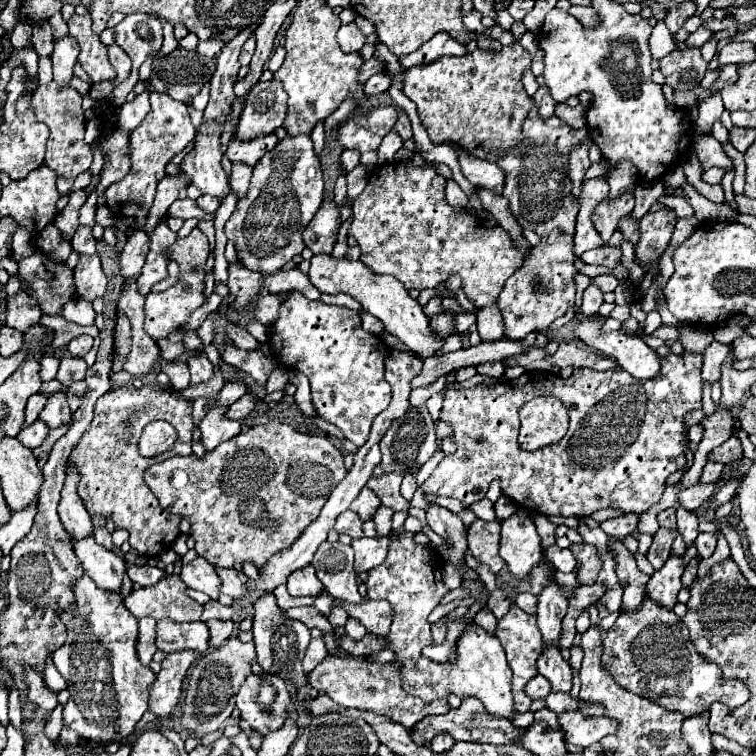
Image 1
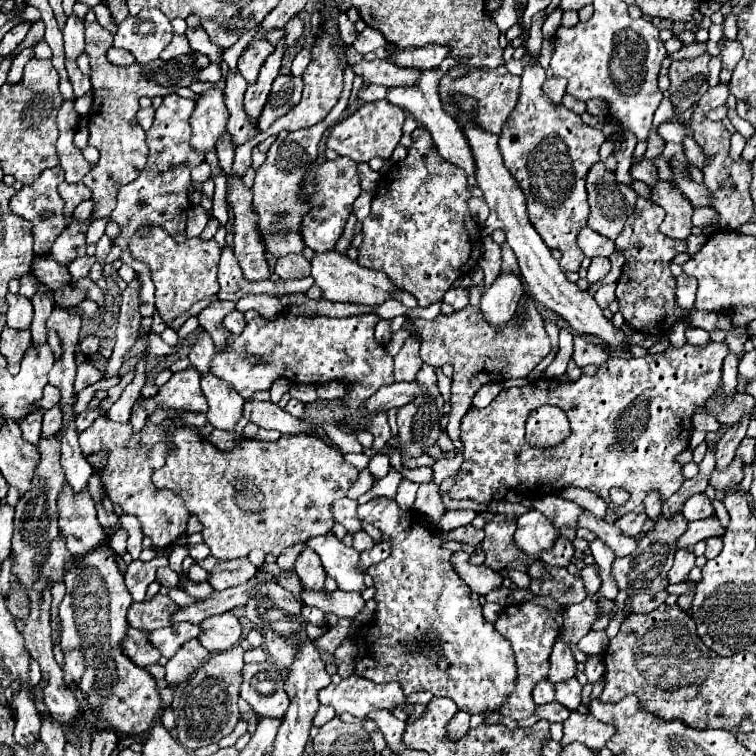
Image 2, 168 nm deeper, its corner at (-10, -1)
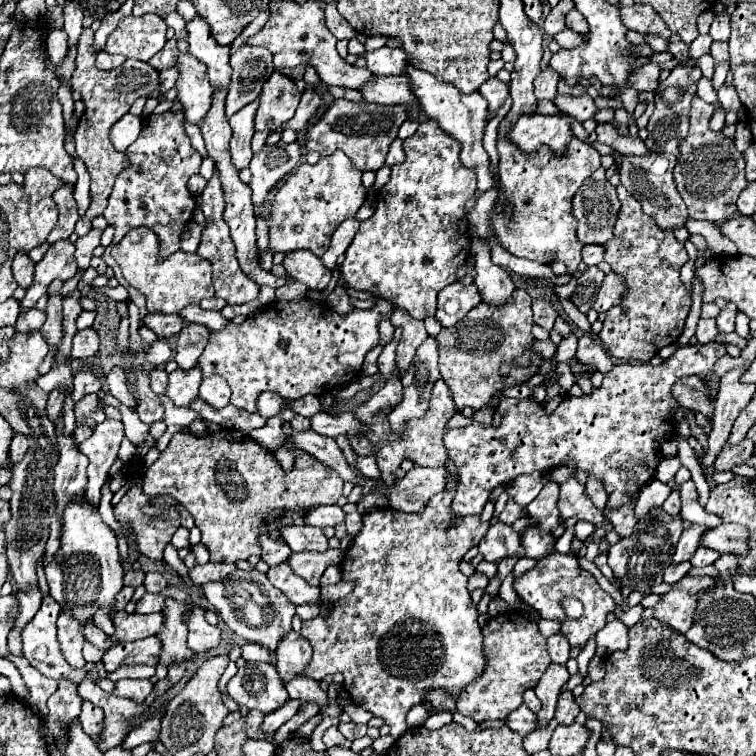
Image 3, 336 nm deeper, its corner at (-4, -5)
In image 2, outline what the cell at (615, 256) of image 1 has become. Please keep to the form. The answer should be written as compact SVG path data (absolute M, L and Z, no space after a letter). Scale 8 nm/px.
M591 258L591 266L589 266L589 274L587 274L587 280L589 284L597 282L599 278L603 278L607 272L611 270L611 262L609 258Z

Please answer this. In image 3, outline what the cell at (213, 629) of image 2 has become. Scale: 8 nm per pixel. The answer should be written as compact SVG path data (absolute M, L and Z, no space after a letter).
M193 606L187 618L187 626L189 626L189 648L193 652L207 652L215 648L221 640L221 630L205 620L205 610L201 606Z

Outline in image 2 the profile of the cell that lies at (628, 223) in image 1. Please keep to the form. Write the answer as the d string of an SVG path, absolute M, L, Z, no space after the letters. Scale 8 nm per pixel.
M639 198L635 212L627 218L623 232L617 236L615 246L625 252L623 272L617 280L617 300L625 322L645 334L663 336L671 330L675 320L683 314L675 302L675 276L669 270L669 262L675 254L685 252L685 240L667 238L659 232L659 224L665 218L665 210L651 200Z

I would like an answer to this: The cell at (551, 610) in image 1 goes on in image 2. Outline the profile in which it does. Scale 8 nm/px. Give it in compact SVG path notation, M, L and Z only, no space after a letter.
M557 638L553 652L551 652L551 670L549 670L549 682L561 682L571 676L575 676L575 658L571 654L571 648L567 642Z

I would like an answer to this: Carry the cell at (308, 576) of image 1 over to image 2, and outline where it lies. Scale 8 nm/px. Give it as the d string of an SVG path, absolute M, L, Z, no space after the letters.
M303 548L303 552L297 556L295 572L301 578L301 584L305 590L317 590L317 592L323 590L327 574L319 562L319 556L313 550Z

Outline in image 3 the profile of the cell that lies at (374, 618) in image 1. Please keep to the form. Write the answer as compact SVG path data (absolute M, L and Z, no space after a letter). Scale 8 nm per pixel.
M287 562L269 568L267 572L271 584L279 588L293 604L307 604L307 602L317 602L319 600L319 586L309 586L303 578L299 578Z

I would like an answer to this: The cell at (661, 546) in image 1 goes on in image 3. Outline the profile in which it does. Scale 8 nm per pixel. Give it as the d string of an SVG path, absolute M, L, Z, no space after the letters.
M721 524L717 528L707 530L705 538L701 538L701 546L713 548L721 554L747 554L749 550L749 530L741 524Z

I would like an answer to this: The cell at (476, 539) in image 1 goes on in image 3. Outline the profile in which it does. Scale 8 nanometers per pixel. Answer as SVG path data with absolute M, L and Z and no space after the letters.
M493 522L483 540L479 542L479 552L485 556L487 562L499 562L507 556L517 554L519 546L519 534L511 526L503 522Z

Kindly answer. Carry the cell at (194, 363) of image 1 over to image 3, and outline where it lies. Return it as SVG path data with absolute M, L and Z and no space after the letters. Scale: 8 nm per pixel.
M187 324L179 334L177 334L177 354L175 362L183 368L189 370L191 366L197 364L197 358L203 354L205 346L209 340L209 330L203 324Z

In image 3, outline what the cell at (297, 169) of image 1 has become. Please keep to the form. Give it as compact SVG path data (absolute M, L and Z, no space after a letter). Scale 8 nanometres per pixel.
M297 142L293 144L275 144L269 146L265 144L261 152L253 154L251 160L251 182L249 188L253 190L253 204L263 206L265 196L269 190L285 176L289 174L299 162L301 162L301 146Z

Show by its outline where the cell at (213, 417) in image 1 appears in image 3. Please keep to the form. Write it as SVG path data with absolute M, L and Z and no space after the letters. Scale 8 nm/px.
M213 374L213 376L207 376L203 378L201 382L201 388L199 388L199 396L213 408L223 408L229 404L229 386L225 382L225 378L221 378L219 374Z

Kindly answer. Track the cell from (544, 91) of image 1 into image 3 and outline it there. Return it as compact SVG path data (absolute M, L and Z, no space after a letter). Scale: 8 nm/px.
M551 68L543 70L533 82L535 84L535 96L553 100L557 94L557 82L559 82L559 74L555 70L551 70Z

